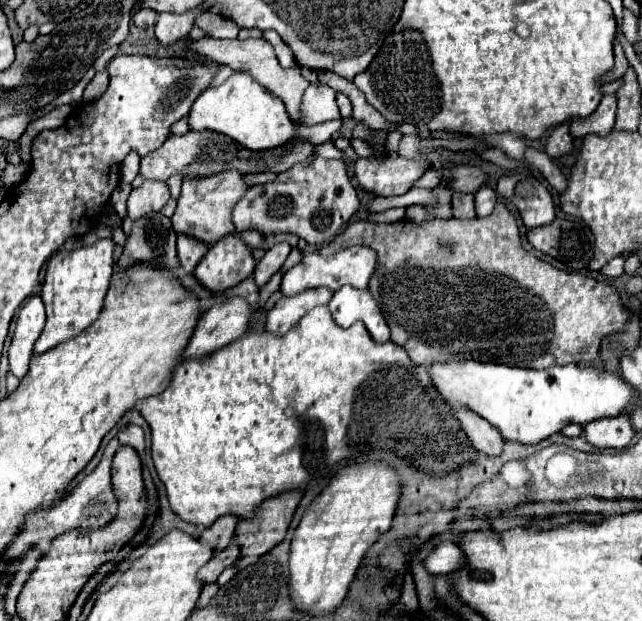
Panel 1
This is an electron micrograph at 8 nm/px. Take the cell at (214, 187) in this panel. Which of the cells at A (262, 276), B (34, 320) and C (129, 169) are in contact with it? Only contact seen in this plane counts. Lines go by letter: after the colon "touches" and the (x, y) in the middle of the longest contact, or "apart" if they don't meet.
A: apart
B: apart
C: apart

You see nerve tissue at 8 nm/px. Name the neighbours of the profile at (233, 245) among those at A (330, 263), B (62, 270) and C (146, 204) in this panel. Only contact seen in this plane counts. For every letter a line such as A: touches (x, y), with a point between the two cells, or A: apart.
A: apart
B: apart
C: apart

